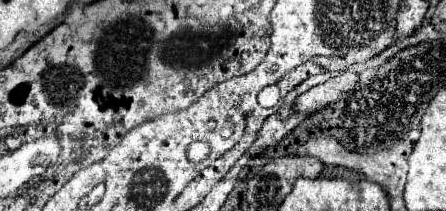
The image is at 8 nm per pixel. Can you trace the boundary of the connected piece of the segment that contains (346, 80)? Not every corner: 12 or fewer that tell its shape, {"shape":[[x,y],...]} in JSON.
{"shape":[[344,72],[298,96],[298,112],[330,106],[358,82]]}

